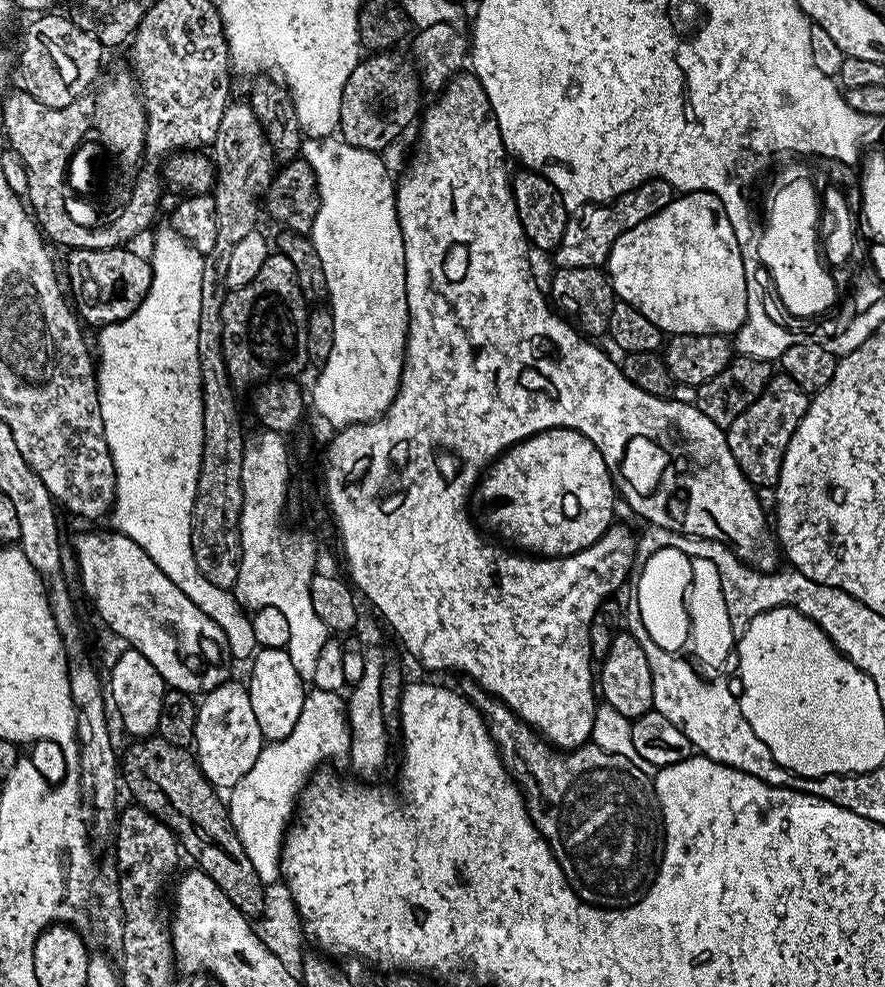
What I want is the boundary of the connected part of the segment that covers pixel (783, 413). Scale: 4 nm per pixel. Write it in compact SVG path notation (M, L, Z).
M783 374L773 375L772 380L762 390L762 394L726 430L730 454L734 454L734 462L742 470L742 474L757 489L771 489L775 485L782 468L782 458L786 454L786 446L798 430L802 418L808 409L810 396L800 389L798 382Z

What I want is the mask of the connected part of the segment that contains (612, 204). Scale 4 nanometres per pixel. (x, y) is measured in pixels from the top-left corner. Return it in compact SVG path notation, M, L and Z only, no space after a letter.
M641 186L624 192L618 198L607 202L596 202L591 206L577 207L569 215L566 222L566 234L562 234L562 242L555 250L555 267L600 268L607 265L608 255L614 242L618 242L618 238L622 238L626 230L638 226L638 222L646 222L646 218L650 215L648 190L647 187Z

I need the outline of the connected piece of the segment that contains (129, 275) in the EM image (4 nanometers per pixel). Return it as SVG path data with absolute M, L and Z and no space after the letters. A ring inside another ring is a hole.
M128 246L118 248L73 248L67 253L68 280L66 276L66 288L70 293L71 303L74 305L79 319L85 325L116 324L119 320L130 318L130 314L134 314L134 310L138 310L138 306L146 298L152 281L152 265L145 257L143 260L138 253L131 252L130 249L131 247Z

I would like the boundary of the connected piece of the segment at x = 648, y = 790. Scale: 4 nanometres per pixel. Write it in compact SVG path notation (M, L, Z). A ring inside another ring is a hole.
M488 698L488 701L482 704L482 711L484 722L488 725L488 733L496 741L496 746L500 750L500 759L504 761L505 768L519 784L520 791L524 793L524 805L528 808L530 818L540 835L547 840L558 866L562 866L562 870L566 874L568 884L576 891L576 897L599 908L629 908L631 904L639 902L644 897L645 892L648 891L653 880L656 879L656 873L660 870L662 820L658 815L653 781L642 770L638 770L638 766L634 766L634 762L626 762L626 758L618 758L618 754L606 754L606 750L602 750L598 745L591 742L581 744L578 748L569 748L567 751L553 750L548 741L538 735L536 729L531 728L529 724L525 724L501 700Z

